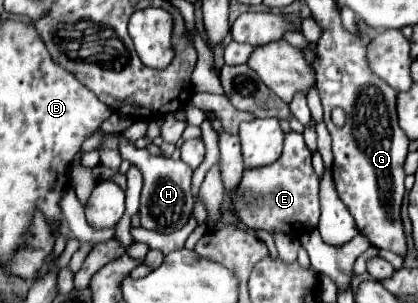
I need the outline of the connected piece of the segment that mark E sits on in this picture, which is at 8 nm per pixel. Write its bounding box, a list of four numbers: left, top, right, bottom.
[230,130,320,234]

